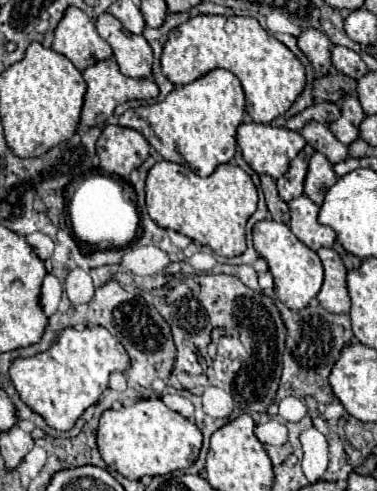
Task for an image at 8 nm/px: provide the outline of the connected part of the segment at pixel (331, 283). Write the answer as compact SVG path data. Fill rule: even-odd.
M320 248L318 256L324 266L324 284L316 296L320 306L332 314L348 314L352 300L346 284L348 270L342 264L342 258L330 248Z

